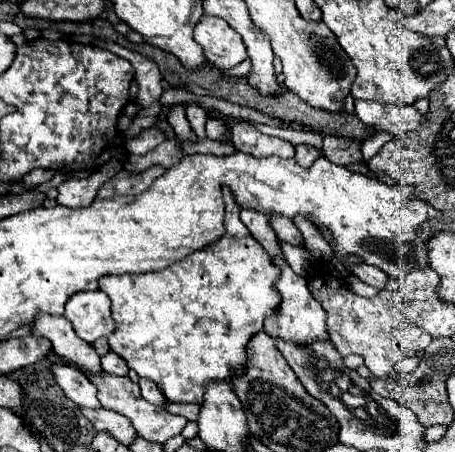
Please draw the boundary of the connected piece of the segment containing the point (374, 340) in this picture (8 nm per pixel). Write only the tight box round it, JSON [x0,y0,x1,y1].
[308,270,432,378]

